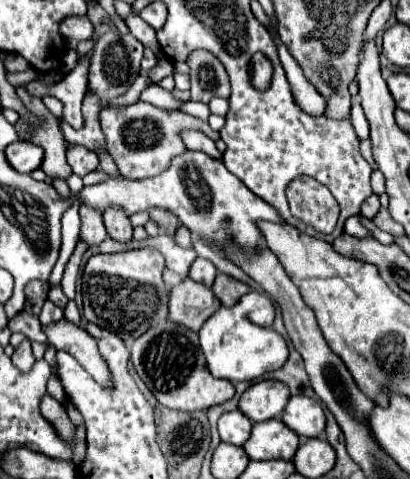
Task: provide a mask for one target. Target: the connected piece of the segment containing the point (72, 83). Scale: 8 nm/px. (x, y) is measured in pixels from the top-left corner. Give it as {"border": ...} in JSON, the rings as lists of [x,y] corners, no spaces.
{"border":[[[85,56],[75,70],[71,70],[69,74],[63,76],[61,82],[55,84],[43,84],[39,80],[29,82],[25,88],[33,94],[33,96],[55,96],[57,100],[63,102],[62,118],[71,124],[75,130],[83,128],[83,114],[81,114],[81,102],[85,96],[85,88],[87,88],[87,68],[89,68],[89,56]]]}

